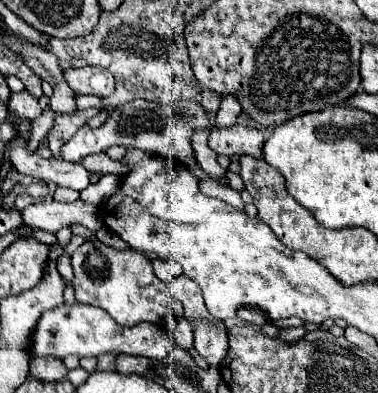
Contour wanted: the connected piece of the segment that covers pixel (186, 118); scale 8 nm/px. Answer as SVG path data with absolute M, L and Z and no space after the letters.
M143 99L129 101L125 105L119 105L115 111L111 111L109 119L97 127L91 129L89 125L81 127L65 145L63 145L63 159L65 161L79 161L85 155L101 153L111 145L123 145L123 147L139 147L151 155L161 155L161 157L174 157L177 163L187 165L191 173L195 173L199 179L207 179L209 175L197 165L191 149L191 135L195 129L213 129L211 121L207 119L205 109L199 103L191 101L181 101L175 105L169 105L165 115L163 115L163 105L149 103Z

